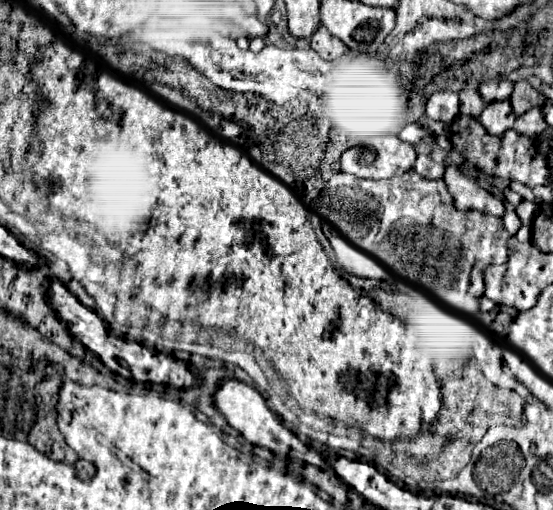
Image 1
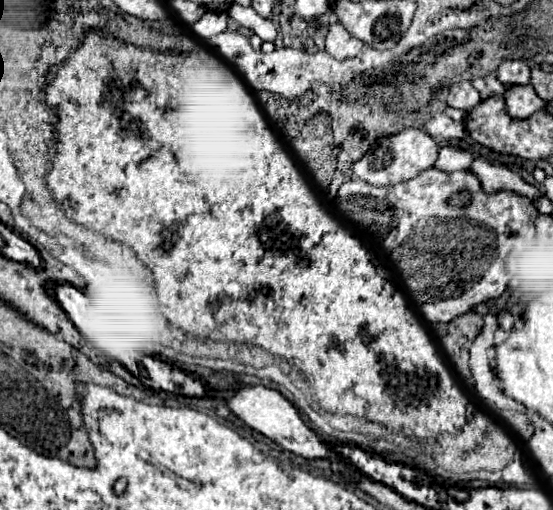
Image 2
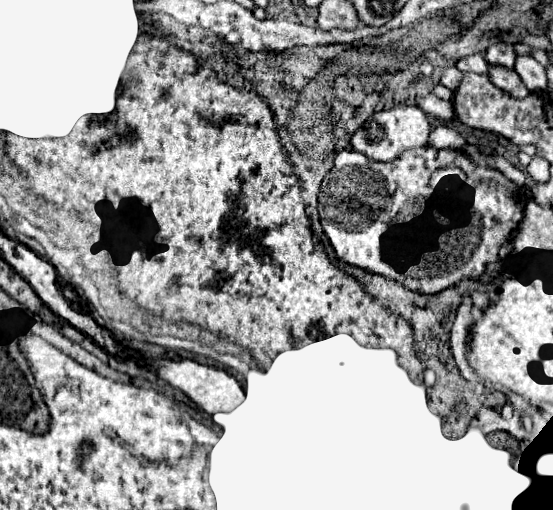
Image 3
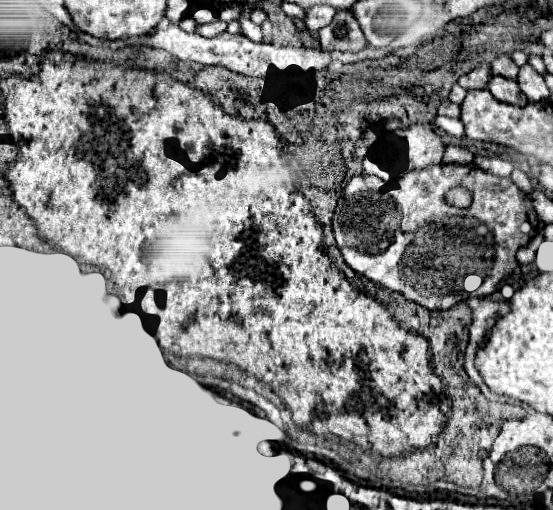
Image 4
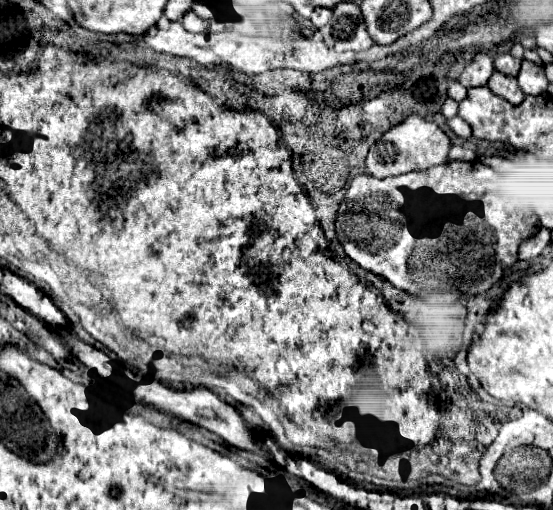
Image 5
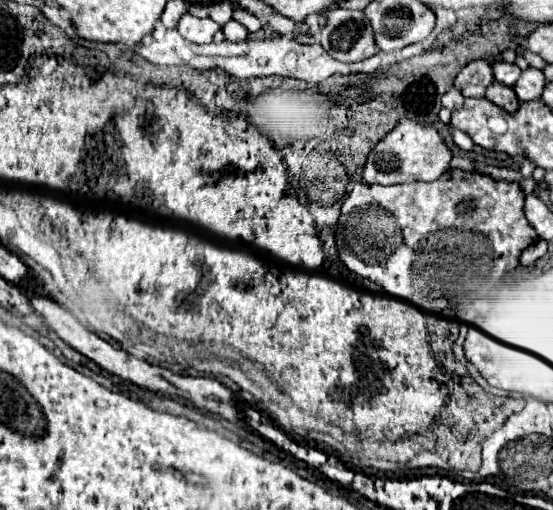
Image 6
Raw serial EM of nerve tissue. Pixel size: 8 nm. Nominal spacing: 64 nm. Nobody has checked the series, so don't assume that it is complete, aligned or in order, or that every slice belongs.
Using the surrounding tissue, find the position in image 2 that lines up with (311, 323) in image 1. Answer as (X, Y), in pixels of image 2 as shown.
(345, 327)

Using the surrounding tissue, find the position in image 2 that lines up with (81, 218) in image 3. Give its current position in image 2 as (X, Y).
(114, 242)

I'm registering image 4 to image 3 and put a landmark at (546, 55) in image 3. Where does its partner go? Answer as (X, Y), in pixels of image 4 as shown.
(548, 68)

